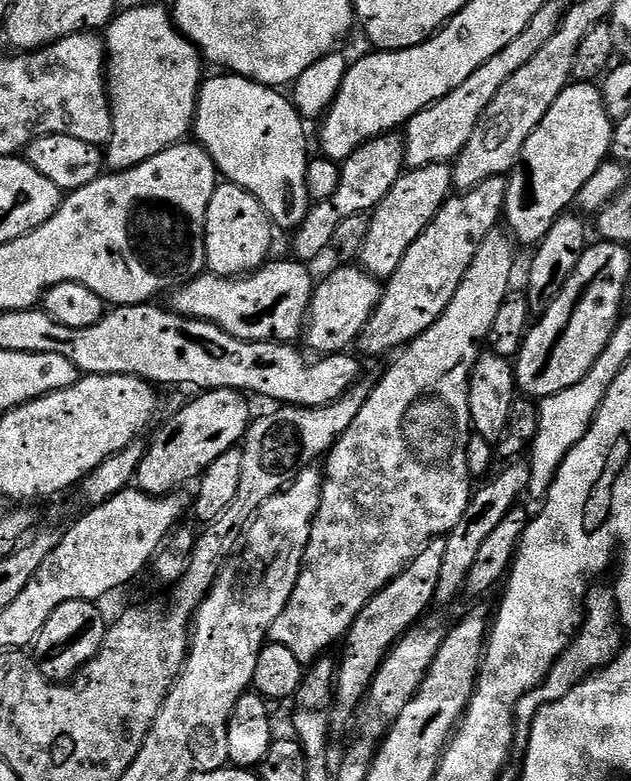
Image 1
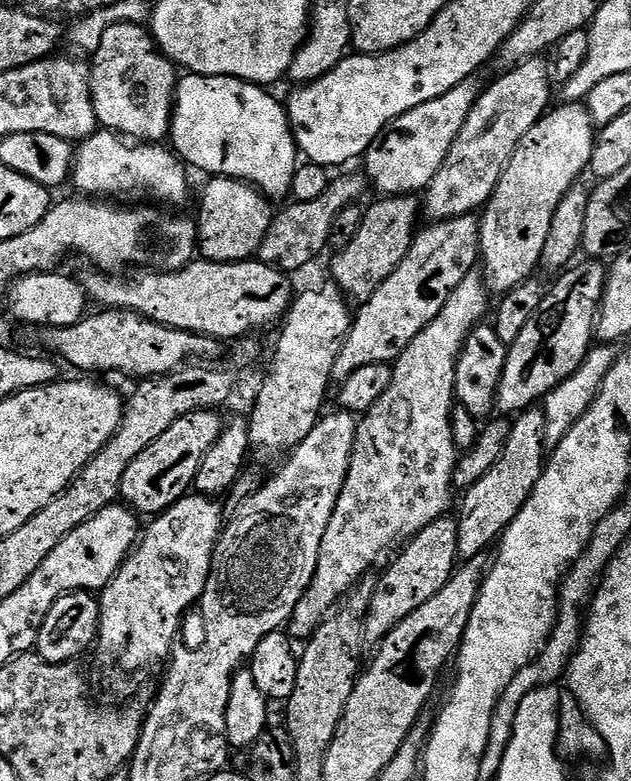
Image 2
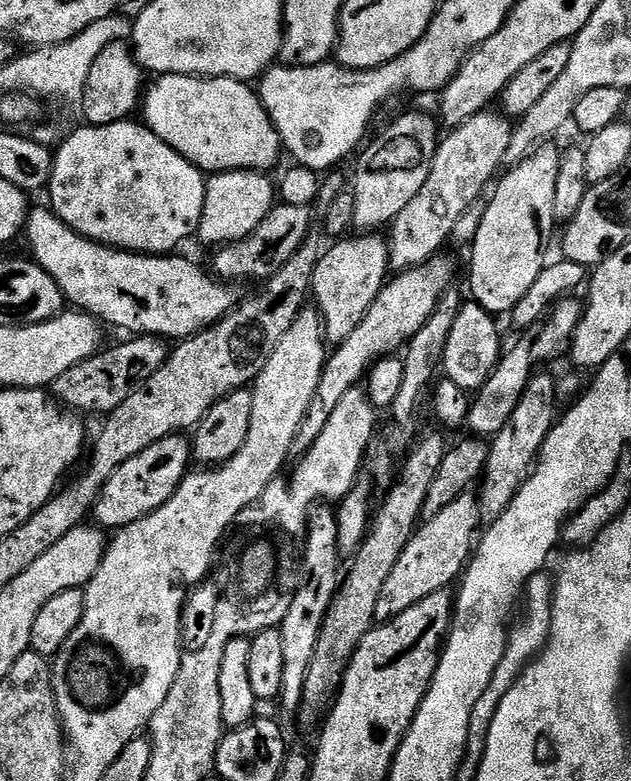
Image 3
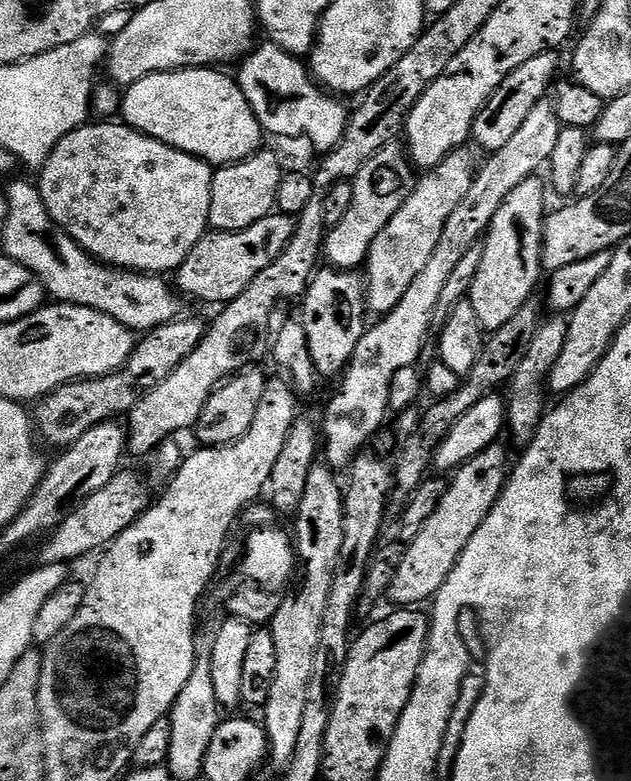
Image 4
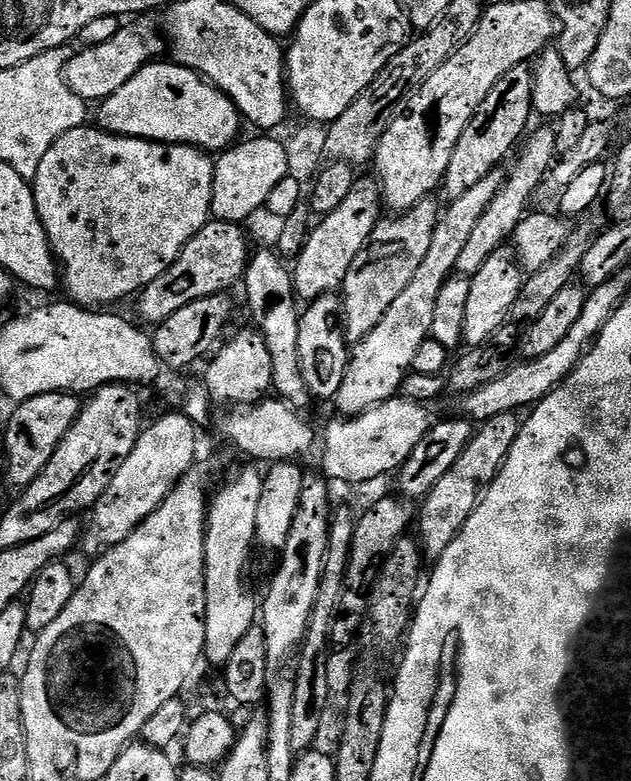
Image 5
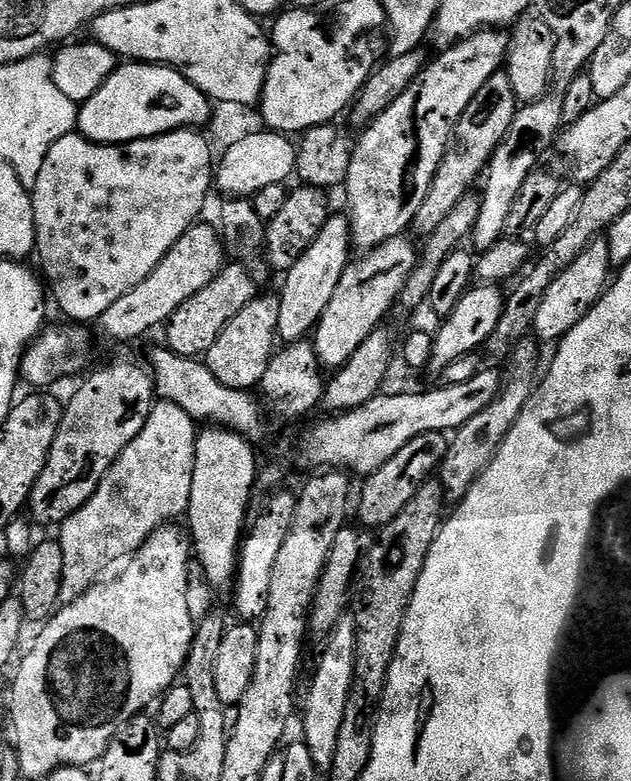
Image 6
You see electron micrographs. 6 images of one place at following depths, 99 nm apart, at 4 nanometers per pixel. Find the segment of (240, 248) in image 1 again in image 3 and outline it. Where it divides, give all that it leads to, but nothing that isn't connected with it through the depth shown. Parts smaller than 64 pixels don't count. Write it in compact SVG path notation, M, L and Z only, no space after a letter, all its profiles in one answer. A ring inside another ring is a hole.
M218 172L206 180L206 198L202 206L202 222L195 235L204 244L223 246L245 240L258 226L262 218L278 203L278 188L271 175L263 172Z

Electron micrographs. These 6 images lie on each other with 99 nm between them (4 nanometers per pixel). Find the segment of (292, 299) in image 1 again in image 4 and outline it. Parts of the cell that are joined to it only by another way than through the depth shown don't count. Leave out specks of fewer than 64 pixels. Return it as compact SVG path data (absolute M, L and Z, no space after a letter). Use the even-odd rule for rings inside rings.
M16 180L6 189L8 217L2 229L3 255L22 262L44 284L45 293L53 301L77 304L110 314L133 333L147 334L160 324L181 315L181 297L163 275L128 271L101 263L57 226L40 197L40 189L28 180Z

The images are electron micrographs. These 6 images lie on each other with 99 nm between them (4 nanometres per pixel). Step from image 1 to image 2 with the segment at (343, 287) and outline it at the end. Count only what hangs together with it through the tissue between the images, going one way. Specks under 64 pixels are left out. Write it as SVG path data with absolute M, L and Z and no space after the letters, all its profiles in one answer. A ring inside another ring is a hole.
M327 283L321 288L306 289L301 296L299 293L282 321L284 329L276 344L272 377L261 386L250 415L248 437L253 449L287 453L298 447L321 419L320 407L328 392L328 380L333 379L334 362L338 362L338 354L354 319L344 293L335 283Z

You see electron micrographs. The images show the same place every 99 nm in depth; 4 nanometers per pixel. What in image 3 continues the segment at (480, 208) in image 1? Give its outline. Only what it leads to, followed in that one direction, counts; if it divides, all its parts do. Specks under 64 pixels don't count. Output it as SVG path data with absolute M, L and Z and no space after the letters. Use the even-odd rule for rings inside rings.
M437 254L417 268L406 268L393 275L378 294L378 298L374 298L374 306L366 310L358 330L354 330L354 334L346 338L346 342L335 345L334 351L324 361L324 373L318 382L314 402L310 402L310 410L306 410L306 418L302 418L302 426L292 443L293 457L305 456L314 442L318 442L326 422L330 422L330 414L334 414L334 406L342 402L346 390L357 387L376 361L399 353L418 334L418 330L426 326L426 322L436 312L442 294L453 287L455 281L452 279L456 276L456 264L444 255Z

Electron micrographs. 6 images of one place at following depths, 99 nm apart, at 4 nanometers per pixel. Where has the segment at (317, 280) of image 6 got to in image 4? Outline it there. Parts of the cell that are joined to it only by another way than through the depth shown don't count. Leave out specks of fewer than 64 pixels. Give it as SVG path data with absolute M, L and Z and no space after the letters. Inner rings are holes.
M393 142L382 146L382 150L378 150L378 154L374 154L374 158L370 158L370 162L366 162L366 166L362 166L362 170L358 170L358 174L350 181L354 190L354 202L350 202L346 218L331 225L330 231L325 235L323 259L337 270L359 269L368 259L374 238L378 238L386 222L398 214L402 202L410 198L417 179L414 165L403 143Z

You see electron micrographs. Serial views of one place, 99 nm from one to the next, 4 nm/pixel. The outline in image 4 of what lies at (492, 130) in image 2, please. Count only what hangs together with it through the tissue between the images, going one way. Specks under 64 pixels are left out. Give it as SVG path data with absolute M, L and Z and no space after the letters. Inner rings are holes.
M467 147L457 148L437 168L427 169L417 179L410 198L402 202L398 214L394 214L382 234L374 238L366 261L366 304L376 314L392 312L394 306L402 302L402 294L410 290L410 282L414 282L426 262L430 262L430 254L434 254L438 238L442 238L442 230L446 230L446 222L450 222L450 214L454 214L462 198L466 198L470 186L474 186L478 160L468 151Z

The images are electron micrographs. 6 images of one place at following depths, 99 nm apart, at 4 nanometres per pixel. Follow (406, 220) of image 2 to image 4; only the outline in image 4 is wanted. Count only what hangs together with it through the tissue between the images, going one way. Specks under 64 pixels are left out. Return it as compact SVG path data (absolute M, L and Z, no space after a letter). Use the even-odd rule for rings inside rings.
M324 266L312 277L302 297L306 342L314 358L317 377L335 381L343 377L354 350L366 331L366 284L356 270L337 270ZM360 275L360 276L359 276ZM336 376L336 377L335 377Z

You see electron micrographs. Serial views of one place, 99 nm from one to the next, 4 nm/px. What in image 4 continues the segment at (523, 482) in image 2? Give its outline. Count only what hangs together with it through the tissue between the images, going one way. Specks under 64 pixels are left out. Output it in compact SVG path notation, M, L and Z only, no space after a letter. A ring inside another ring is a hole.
M560 314L553 315L550 319L553 320L545 319L534 334L534 342L530 342L530 350L526 350L526 358L522 358L522 366L518 366L518 370L512 375L506 392L506 432L507 435L512 435L513 445L516 443L527 446L536 437L546 411L544 392L546 393L548 375L550 370L554 370L554 362L558 362L558 354L562 354L562 346L566 346L567 319Z

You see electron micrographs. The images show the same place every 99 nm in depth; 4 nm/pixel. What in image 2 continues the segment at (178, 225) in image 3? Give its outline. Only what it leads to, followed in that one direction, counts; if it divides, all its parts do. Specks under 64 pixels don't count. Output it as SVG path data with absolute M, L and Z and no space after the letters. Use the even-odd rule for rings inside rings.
M97 130L89 140L75 149L71 183L76 183L77 193L88 198L124 198L120 196L153 196L161 205L180 204L188 196L188 172L175 151L159 143L129 142L125 137L107 130Z

